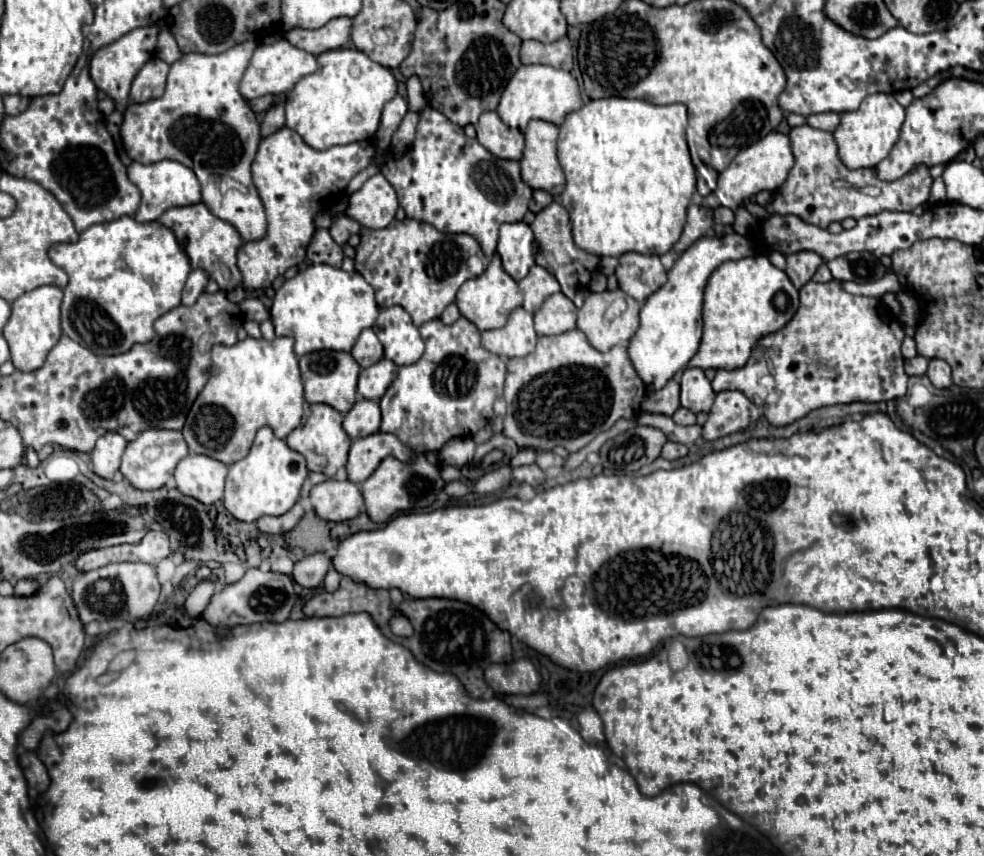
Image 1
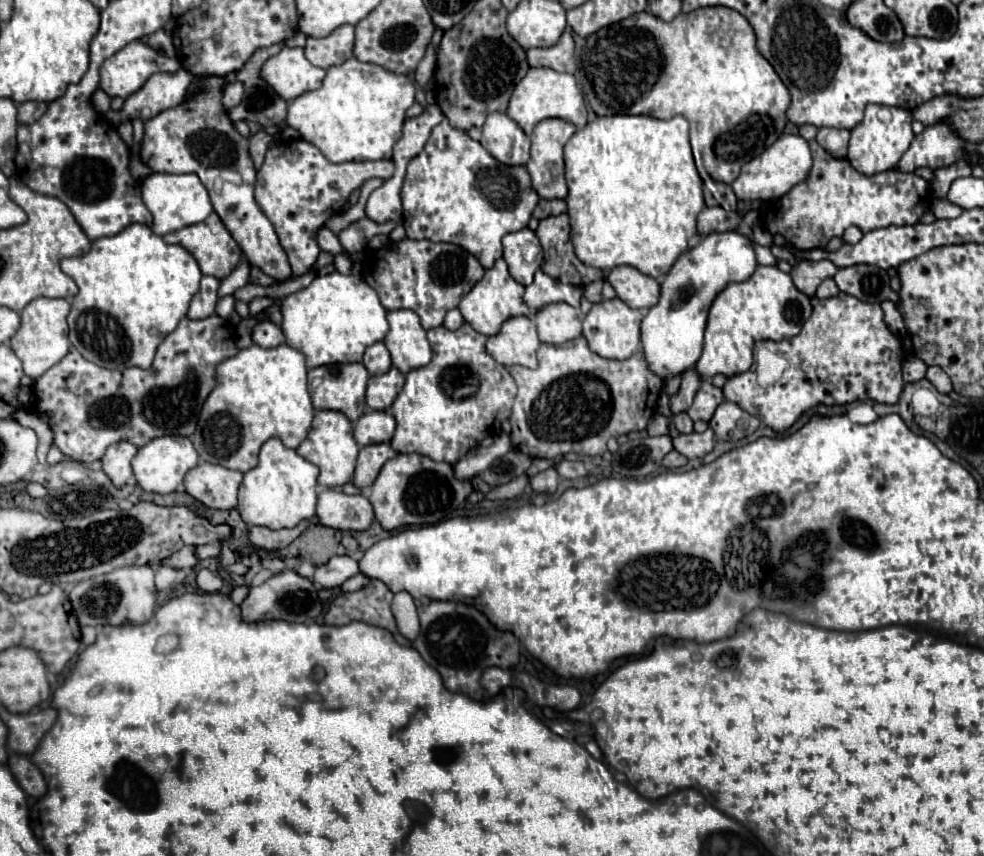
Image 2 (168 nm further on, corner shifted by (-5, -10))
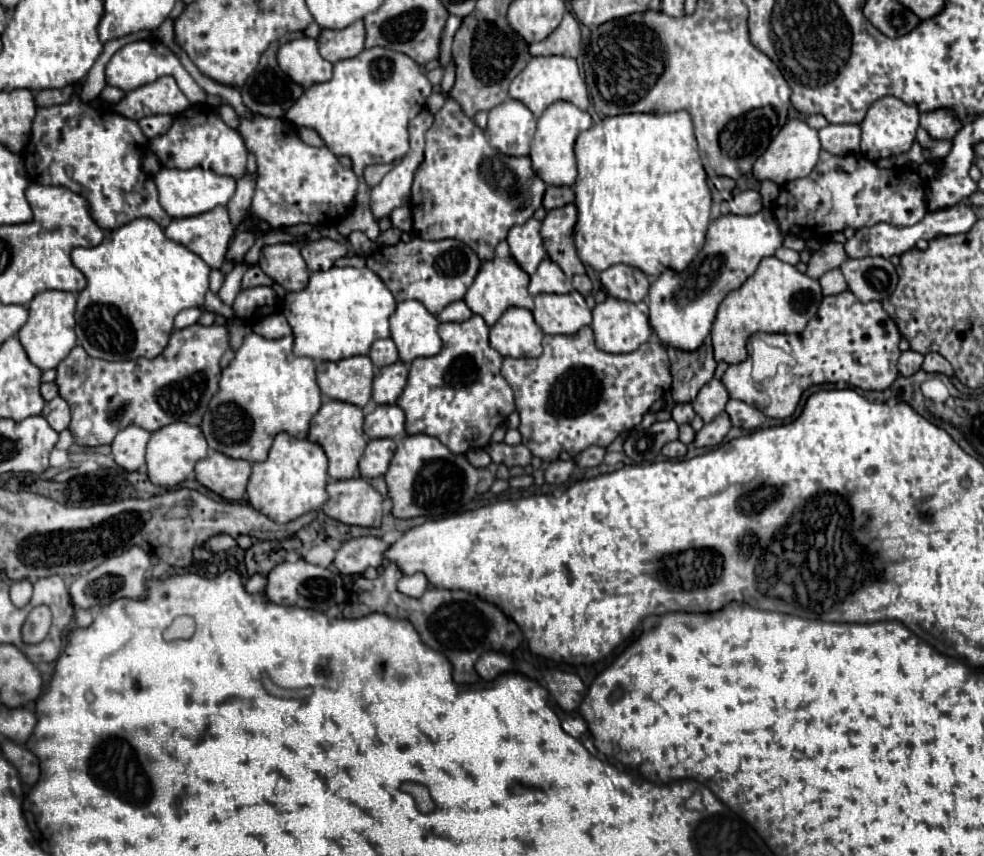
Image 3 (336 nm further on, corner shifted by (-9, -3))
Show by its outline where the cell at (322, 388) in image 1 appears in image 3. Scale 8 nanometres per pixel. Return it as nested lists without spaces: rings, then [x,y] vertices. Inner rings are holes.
[[[367,355],[347,357],[341,361],[317,363],[317,383],[329,399],[365,407],[371,399],[371,381],[375,367]]]

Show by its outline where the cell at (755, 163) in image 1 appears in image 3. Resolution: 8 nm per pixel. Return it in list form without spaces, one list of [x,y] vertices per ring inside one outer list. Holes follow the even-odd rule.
[[[791,119],[779,133],[777,137],[769,143],[769,149],[755,161],[753,165],[753,175],[763,181],[763,179],[771,179],[779,185],[787,183],[787,181],[793,181],[793,179],[801,179],[801,177],[807,177],[813,167],[817,165],[819,161],[819,151],[821,151],[821,145],[819,145],[819,135],[815,129],[811,129],[805,121],[801,119]]]

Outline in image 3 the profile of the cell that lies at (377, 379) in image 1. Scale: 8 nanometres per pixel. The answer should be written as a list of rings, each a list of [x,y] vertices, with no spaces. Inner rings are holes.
[[[401,361],[377,369],[375,379],[373,379],[373,401],[377,405],[395,403],[407,383],[407,373],[409,371],[405,363]]]

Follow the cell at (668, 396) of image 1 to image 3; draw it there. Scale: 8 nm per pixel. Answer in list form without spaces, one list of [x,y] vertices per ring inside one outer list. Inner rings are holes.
[[[709,343],[695,351],[675,351],[675,359],[671,361],[671,395],[675,403],[691,403],[699,389],[713,379],[715,373],[715,359],[713,359],[713,349]]]

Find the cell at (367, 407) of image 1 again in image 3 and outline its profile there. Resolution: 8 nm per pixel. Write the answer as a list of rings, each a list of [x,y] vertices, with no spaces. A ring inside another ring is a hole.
[[[379,405],[373,413],[365,415],[365,435],[373,437],[397,437],[405,433],[405,413],[397,405]]]

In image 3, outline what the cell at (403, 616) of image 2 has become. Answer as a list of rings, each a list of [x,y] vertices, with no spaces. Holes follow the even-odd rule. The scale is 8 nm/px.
[[[415,573],[415,575],[405,575],[399,581],[399,591],[409,595],[409,597],[421,597],[421,593],[425,593],[425,589],[429,587],[429,581],[423,573]]]

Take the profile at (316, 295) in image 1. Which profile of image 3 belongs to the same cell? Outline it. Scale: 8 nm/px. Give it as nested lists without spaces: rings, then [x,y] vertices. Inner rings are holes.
[[[331,267],[329,271],[311,273],[309,285],[303,291],[287,293],[283,301],[283,315],[293,327],[295,335],[295,355],[305,355],[315,361],[339,361],[353,355],[367,355],[371,343],[389,337],[389,317],[395,313],[395,299],[387,285],[367,267]]]

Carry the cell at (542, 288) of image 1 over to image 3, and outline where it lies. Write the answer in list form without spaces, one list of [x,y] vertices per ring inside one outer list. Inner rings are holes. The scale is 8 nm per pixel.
[[[545,257],[539,265],[539,269],[531,275],[531,285],[529,293],[539,295],[539,293],[563,294],[573,292],[570,283],[567,283],[565,273],[557,263],[553,263],[549,257]]]

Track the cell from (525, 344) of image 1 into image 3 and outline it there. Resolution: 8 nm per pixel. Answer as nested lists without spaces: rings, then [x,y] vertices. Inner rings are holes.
[[[507,309],[495,325],[489,325],[489,342],[503,357],[539,357],[543,331],[529,309]]]

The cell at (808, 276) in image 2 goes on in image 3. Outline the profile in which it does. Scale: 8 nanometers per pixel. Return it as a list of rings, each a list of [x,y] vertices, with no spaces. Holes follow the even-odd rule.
[[[833,241],[825,243],[811,255],[807,263],[807,275],[813,279],[819,279],[829,269],[839,267],[845,259],[847,259],[847,253],[843,249],[843,243],[833,243]]]

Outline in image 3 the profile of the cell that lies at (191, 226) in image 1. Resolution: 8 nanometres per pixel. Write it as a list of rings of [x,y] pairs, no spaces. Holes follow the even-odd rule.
[[[225,205],[211,209],[195,217],[173,219],[165,229],[165,235],[171,241],[193,249],[211,269],[219,269],[225,261],[227,243],[233,235],[233,225]]]

